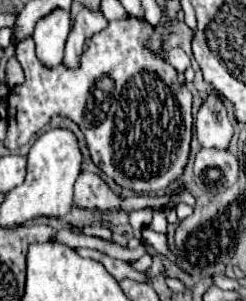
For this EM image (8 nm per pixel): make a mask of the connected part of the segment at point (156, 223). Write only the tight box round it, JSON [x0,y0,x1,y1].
[149,210,167,234]

